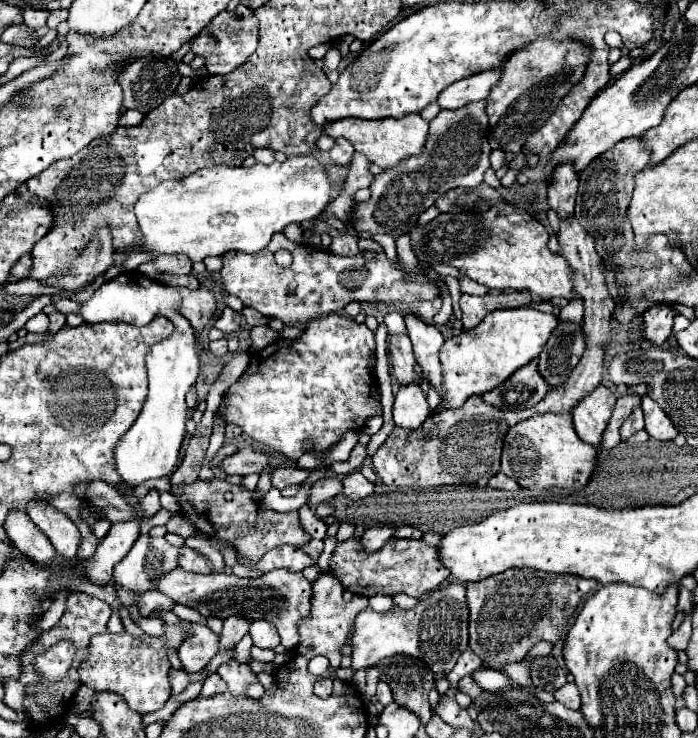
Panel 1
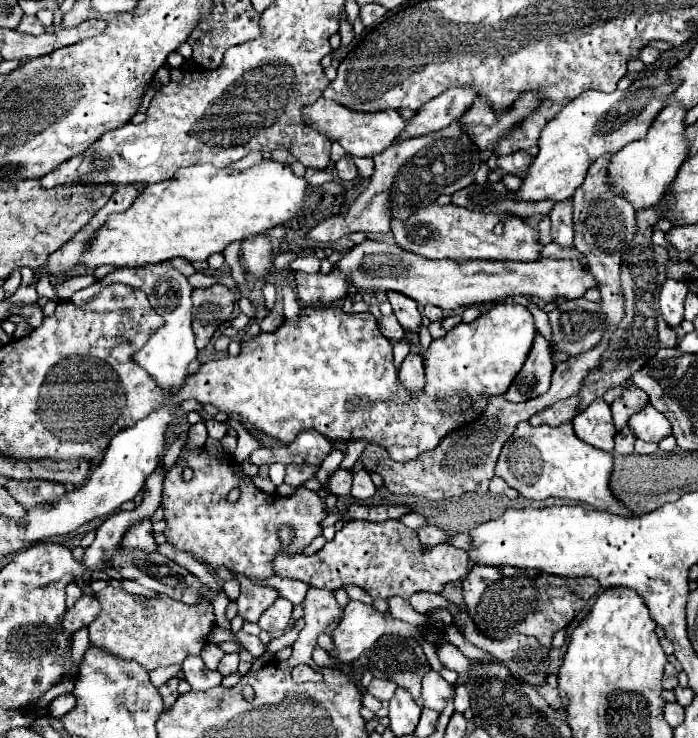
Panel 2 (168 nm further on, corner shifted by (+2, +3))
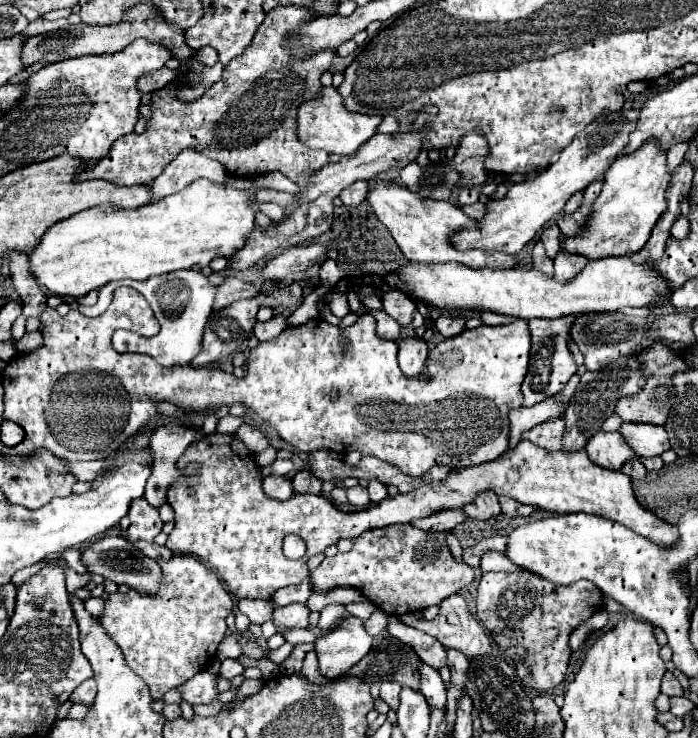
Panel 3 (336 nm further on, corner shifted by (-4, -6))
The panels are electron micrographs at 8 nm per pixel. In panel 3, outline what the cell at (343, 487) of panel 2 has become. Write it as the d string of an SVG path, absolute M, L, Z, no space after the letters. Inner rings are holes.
M356 485L352 489L346 491L348 493L348 501L356 507L368 507L370 505L370 497L368 497L368 489L364 485Z

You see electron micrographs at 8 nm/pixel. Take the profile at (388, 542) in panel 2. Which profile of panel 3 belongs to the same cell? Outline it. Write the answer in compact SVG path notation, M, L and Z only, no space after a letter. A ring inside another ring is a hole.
M408 523L362 533L354 541L352 551L326 557L310 573L316 593L326 593L334 587L352 587L388 615L416 613L430 605L440 605L442 599L470 587L472 581L474 571L454 561L446 545L446 531L422 531Z

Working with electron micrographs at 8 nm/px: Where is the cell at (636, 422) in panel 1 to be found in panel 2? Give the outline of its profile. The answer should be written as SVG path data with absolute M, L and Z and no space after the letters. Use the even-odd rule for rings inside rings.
M624 428L616 434L616 446L614 446L614 452L626 456L626 454L632 454L634 452L634 442L636 442L636 434L632 432L632 428Z

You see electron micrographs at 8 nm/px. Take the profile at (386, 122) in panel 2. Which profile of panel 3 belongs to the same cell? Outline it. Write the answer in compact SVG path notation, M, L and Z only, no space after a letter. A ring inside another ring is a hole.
M322 87L318 99L304 101L298 109L296 125L298 125L298 139L310 149L324 149L326 153L338 155L352 155L364 141L368 141L382 119L374 115L360 115L352 113L344 107L342 95L334 87Z

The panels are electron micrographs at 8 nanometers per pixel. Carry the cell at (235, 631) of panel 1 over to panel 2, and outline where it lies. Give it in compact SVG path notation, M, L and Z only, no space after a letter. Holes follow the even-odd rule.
M236 572L232 574L240 582L240 596L236 600L238 616L242 616L244 622L258 622L262 612L278 598L278 590L268 586L256 586L246 576L240 576Z

